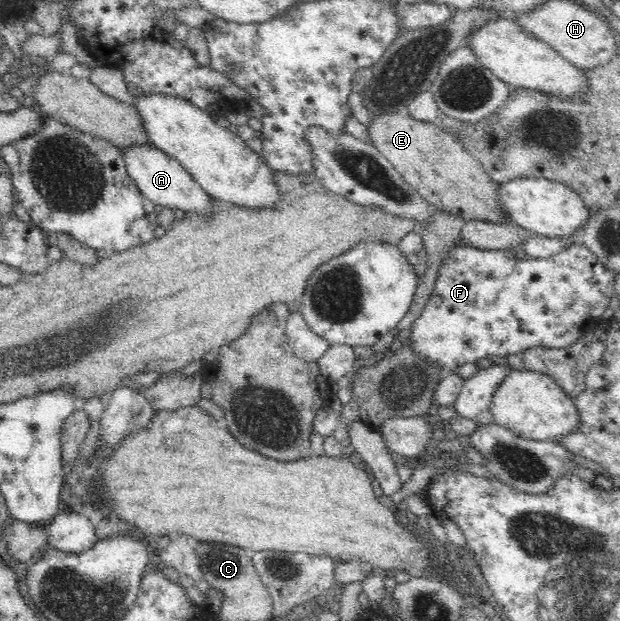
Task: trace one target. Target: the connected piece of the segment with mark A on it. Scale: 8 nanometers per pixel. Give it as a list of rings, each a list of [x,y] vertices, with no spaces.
[[[134,144],[121,149],[127,166],[128,175],[138,187],[145,199],[155,204],[166,206],[170,209],[182,209],[182,211],[211,216],[212,197],[202,190],[202,187],[193,177],[166,152],[150,144]]]

